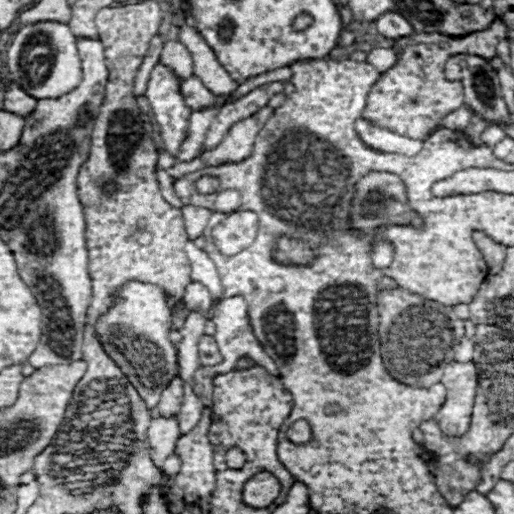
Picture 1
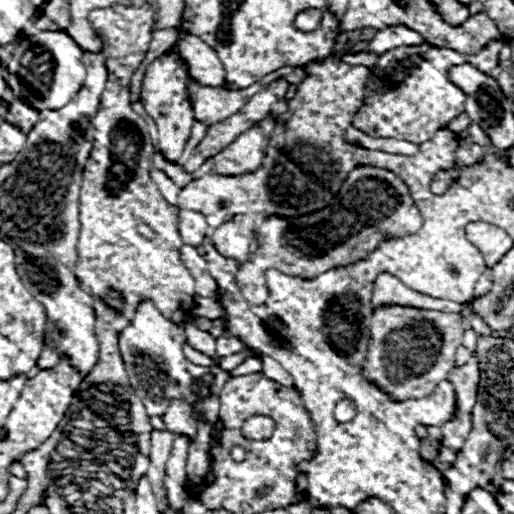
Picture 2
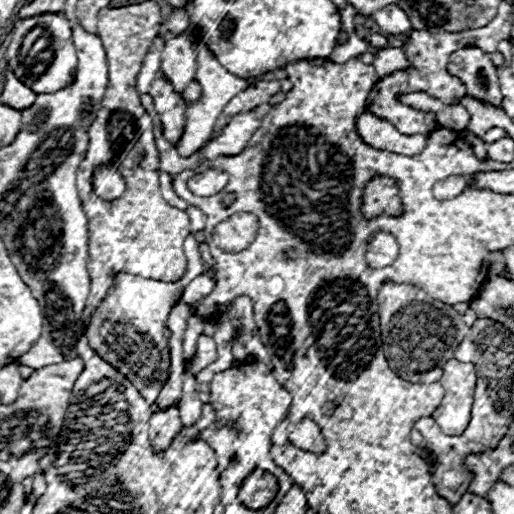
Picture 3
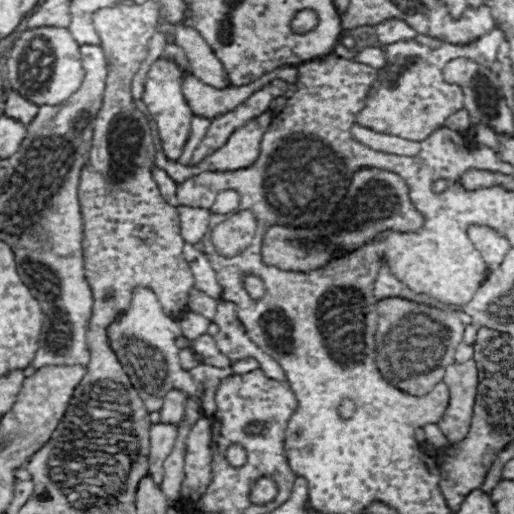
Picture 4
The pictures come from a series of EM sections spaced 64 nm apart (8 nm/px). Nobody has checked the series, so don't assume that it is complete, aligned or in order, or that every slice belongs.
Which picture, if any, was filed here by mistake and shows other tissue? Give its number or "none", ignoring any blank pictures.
none

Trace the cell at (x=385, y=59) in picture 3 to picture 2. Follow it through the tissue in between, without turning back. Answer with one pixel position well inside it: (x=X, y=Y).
(x=365, y=58)

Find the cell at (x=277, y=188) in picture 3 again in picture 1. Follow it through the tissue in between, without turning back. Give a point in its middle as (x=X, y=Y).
(x=362, y=460)

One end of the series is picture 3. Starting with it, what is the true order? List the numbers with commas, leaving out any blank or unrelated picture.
3, 1, 4, 2

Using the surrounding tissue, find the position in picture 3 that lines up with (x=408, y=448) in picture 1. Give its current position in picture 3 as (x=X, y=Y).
(x=408, y=448)

